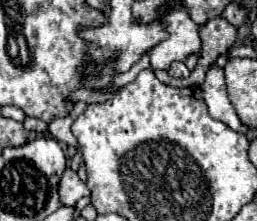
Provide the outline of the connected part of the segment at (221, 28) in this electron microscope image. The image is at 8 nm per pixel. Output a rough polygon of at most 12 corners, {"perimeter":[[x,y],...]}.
{"perimeter":[[224,18],[202,26],[202,52],[187,79],[155,70],[162,83],[200,86],[216,58],[236,42],[238,28]]}

